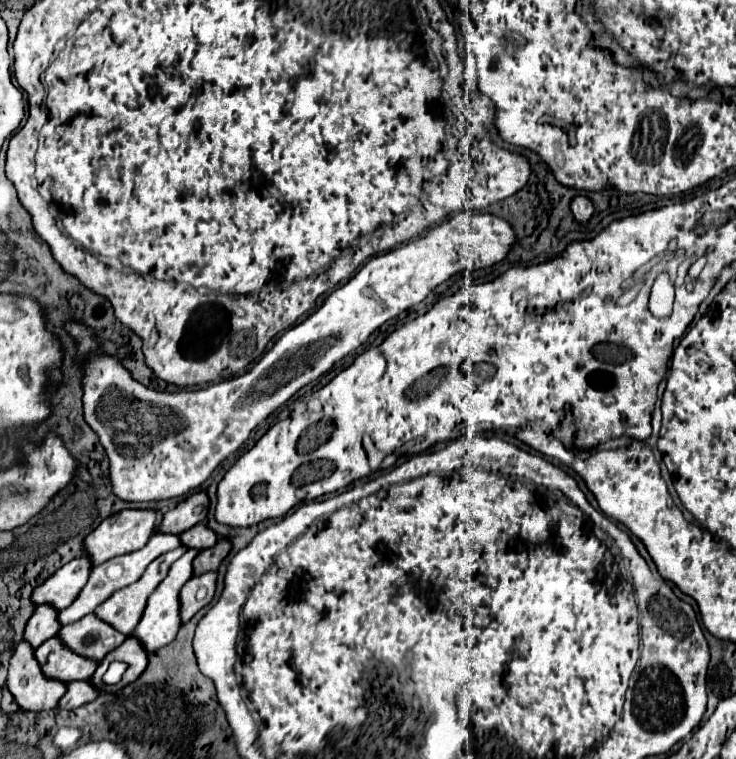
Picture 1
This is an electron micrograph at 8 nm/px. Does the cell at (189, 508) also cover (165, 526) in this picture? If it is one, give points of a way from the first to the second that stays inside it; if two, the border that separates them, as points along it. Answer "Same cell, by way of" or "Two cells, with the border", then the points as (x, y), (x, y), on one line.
Same cell, by way of (167, 523)

